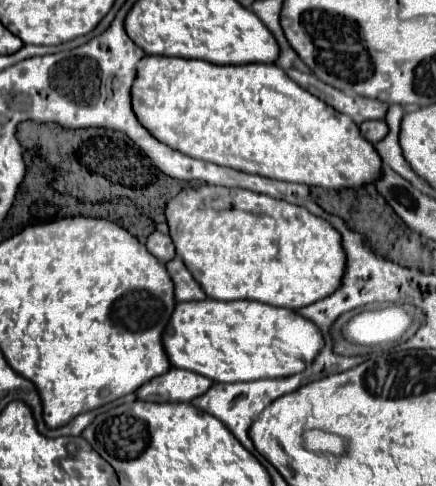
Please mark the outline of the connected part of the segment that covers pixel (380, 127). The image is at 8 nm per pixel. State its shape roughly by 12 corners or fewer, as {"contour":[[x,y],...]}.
{"contour":[[386,120],[362,122],[370,142],[380,142],[388,134]]}

